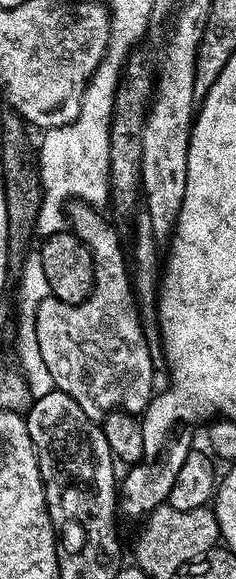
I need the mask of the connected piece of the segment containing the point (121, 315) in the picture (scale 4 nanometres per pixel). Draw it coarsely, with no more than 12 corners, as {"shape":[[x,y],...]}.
{"shape":[[93,206],[70,225],[94,263],[36,334],[52,383],[93,419],[153,404],[126,249]]}

